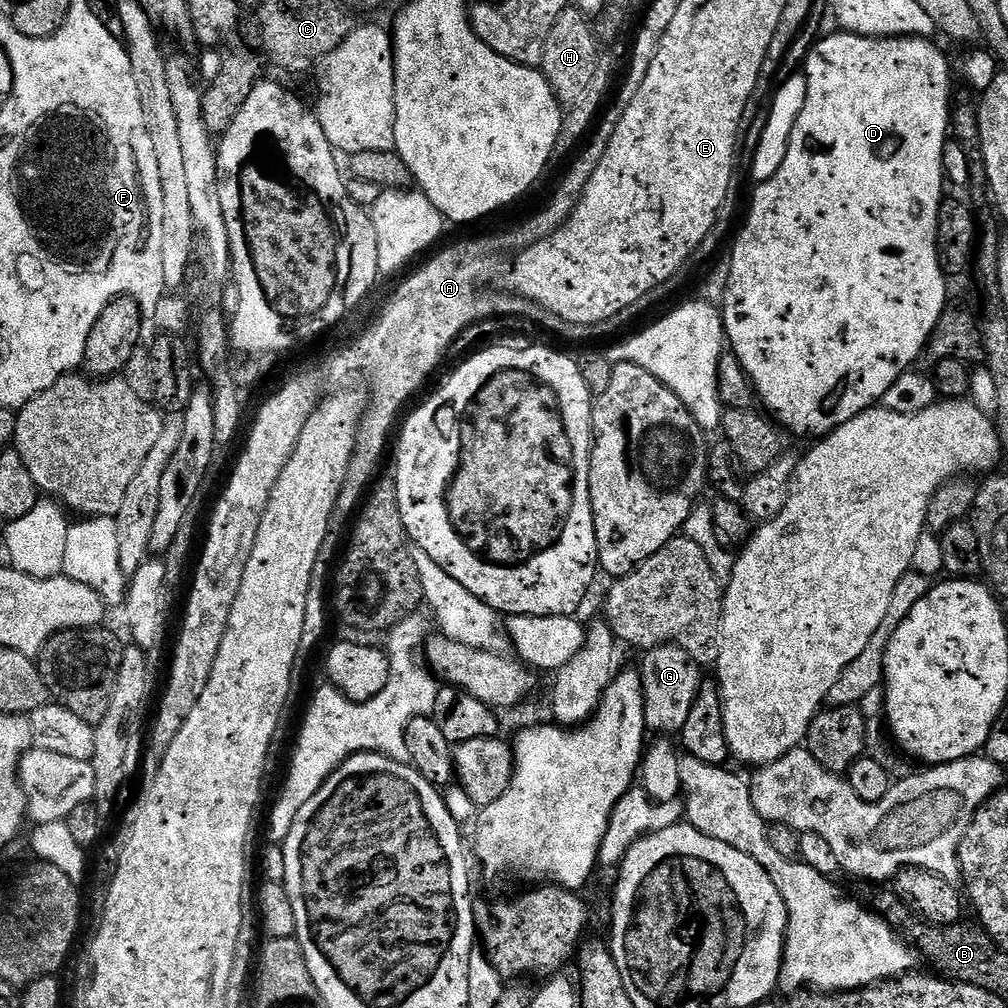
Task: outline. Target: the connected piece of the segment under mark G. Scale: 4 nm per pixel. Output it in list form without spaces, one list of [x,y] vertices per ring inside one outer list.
[[[674,644],[657,645],[643,656],[645,658],[640,666],[640,673],[644,690],[645,727],[660,732],[658,734],[677,733],[683,729],[697,690],[703,683],[703,669],[690,654]]]

